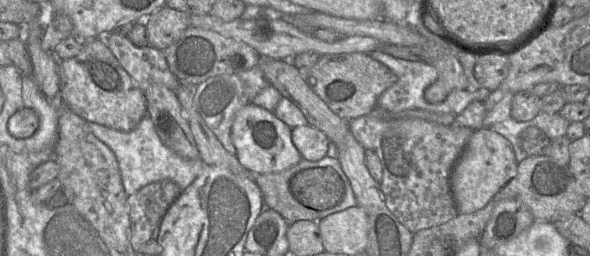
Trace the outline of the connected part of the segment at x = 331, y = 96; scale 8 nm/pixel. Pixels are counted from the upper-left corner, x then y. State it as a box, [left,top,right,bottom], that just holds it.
[303,52,398,121]

